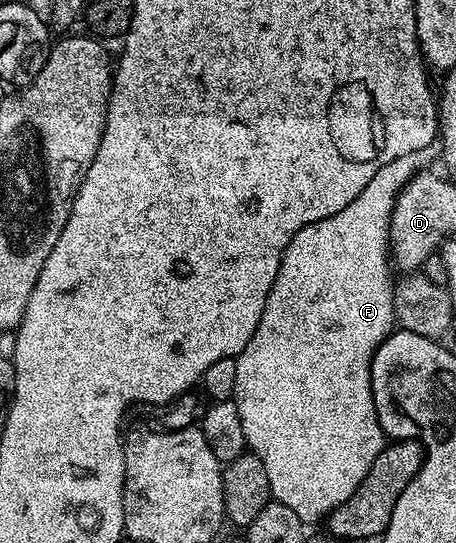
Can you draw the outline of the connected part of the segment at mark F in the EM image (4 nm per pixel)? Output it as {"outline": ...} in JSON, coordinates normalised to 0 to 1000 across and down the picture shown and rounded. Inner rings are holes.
{"outline":[[[956,263],[928,269],[923,276],[910,276],[901,284],[884,284],[875,291],[860,295],[849,306],[840,306],[796,343],[787,365],[776,365],[772,372],[761,372],[743,394],[726,394],[726,401],[708,401],[700,409],[682,409],[664,416],[638,438],[638,446],[625,455],[625,466],[616,470],[616,488],[612,505],[603,505],[603,519],[590,536],[586,556],[577,564],[577,578],[568,586],[568,600],[559,600],[559,615],[550,615],[550,630],[533,637],[533,645],[515,659],[515,718],[511,720],[511,742],[524,755],[524,777],[533,777],[533,799],[548,834],[566,840],[577,851],[577,864],[586,869],[586,882],[592,890],[592,910],[596,919],[610,928],[632,932],[656,947],[660,963],[684,969],[693,958],[711,959],[724,943],[761,924],[779,902],[787,902],[787,888],[805,880],[805,866],[814,866],[814,851],[831,843],[831,836],[844,827],[849,805],[831,785],[831,770],[822,755],[818,738],[818,720],[814,718],[814,667],[822,645],[864,610],[866,591],[862,586],[862,534],[864,525],[853,523],[853,501],[857,503],[857,479],[853,473],[853,409],[862,392],[866,365],[879,354],[879,346],[904,324],[917,317],[939,311],[941,302],[963,287],[963,273]]]}

